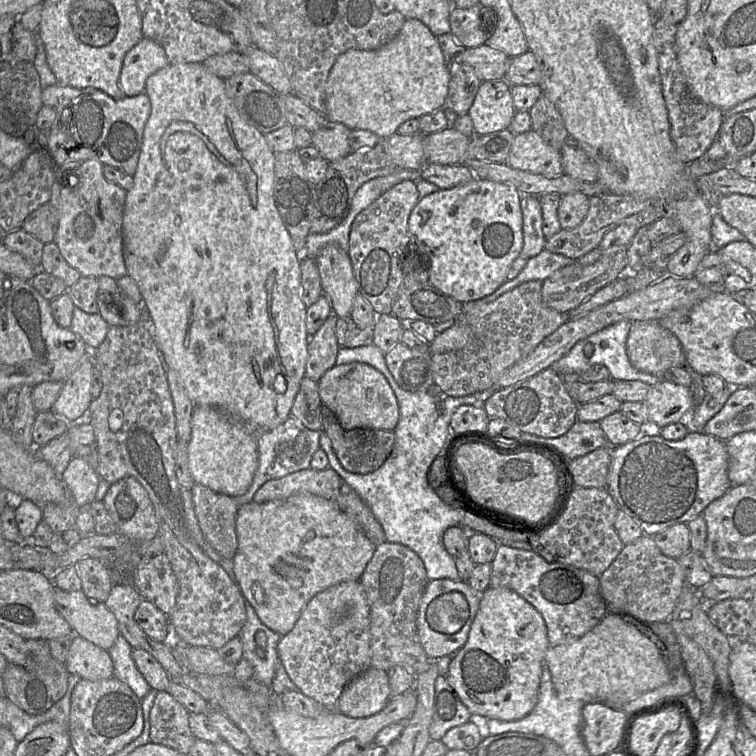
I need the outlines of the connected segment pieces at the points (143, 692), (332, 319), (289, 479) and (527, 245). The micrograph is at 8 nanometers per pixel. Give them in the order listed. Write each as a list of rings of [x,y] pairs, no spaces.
[[[120,633],[107,652],[114,665],[114,677],[128,685],[133,693],[142,701],[150,692],[151,687],[138,670],[132,658],[132,650],[131,645]]]
[[[332,312],[320,329],[314,335],[310,336],[305,372],[305,375],[310,379],[319,381],[329,369],[336,365],[340,349],[336,337],[338,318]]]
[[[310,468],[289,474],[280,479],[270,480],[264,483],[254,494],[253,502],[265,503],[273,500],[281,500],[297,494],[309,493],[325,498],[334,504],[362,529],[367,538],[375,545],[386,542],[386,536],[381,524],[377,521],[367,504],[359,495],[343,480],[339,474],[331,468],[315,471]]]
[[[521,193],[520,208],[522,213],[523,245],[519,256],[531,258],[543,249],[546,238],[542,232],[542,211],[539,195]]]

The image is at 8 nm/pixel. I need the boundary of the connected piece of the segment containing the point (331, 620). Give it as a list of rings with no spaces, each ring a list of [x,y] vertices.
[[[360,581],[342,582],[316,594],[293,629],[280,638],[277,653],[298,691],[335,709],[346,685],[371,667],[370,608]]]

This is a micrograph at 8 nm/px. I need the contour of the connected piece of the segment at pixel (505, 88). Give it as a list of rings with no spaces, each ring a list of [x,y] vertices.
[[[504,79],[481,82],[467,112],[474,134],[485,135],[510,127],[516,112],[510,87]]]

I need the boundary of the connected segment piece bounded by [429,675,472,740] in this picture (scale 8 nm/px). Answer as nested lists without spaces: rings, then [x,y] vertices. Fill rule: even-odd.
[[[439,675],[435,682],[433,716],[429,727],[430,739],[441,740],[451,728],[469,722],[471,714],[446,676]]]

